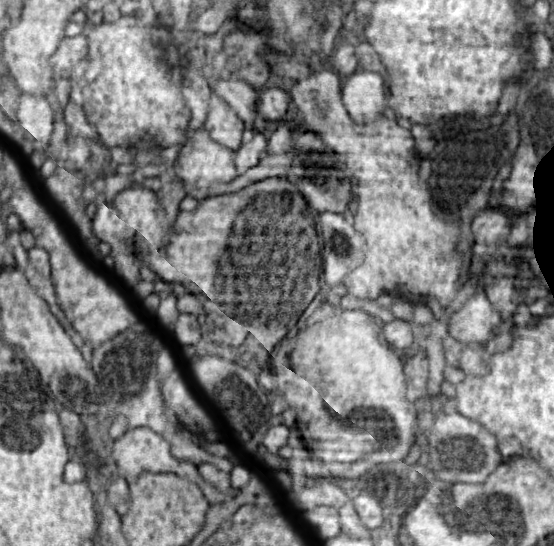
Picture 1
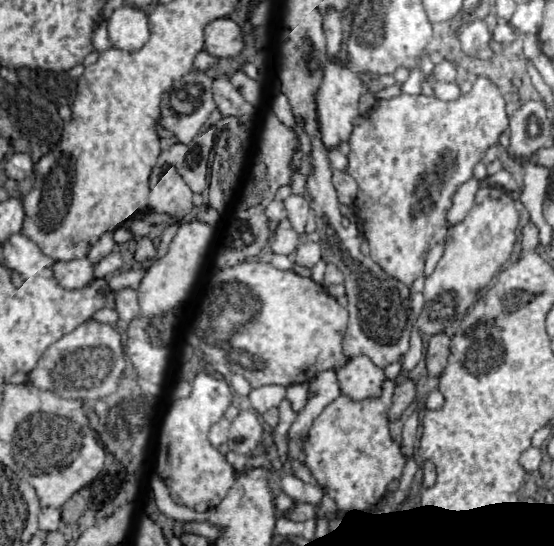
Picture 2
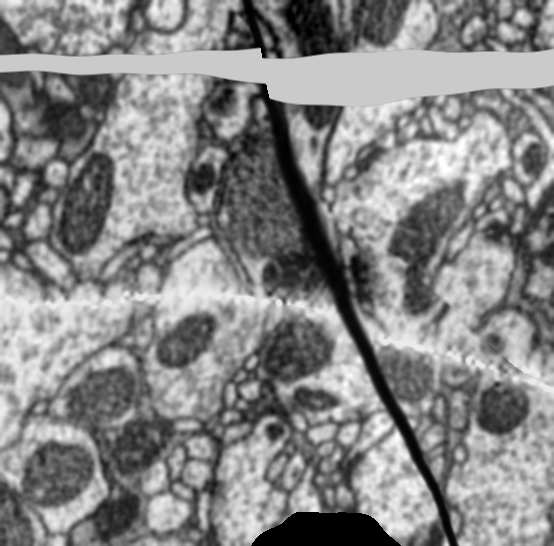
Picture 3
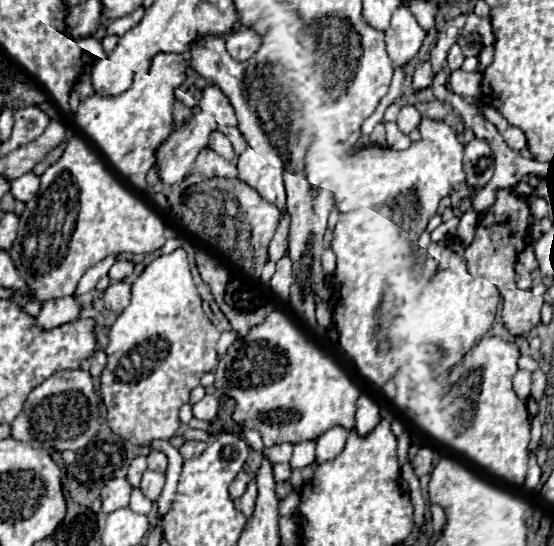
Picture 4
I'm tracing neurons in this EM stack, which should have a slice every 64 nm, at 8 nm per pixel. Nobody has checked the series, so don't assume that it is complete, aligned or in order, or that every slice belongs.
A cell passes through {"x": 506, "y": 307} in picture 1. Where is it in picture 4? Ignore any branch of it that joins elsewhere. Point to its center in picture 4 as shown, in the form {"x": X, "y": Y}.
{"x": 6, "y": 232}

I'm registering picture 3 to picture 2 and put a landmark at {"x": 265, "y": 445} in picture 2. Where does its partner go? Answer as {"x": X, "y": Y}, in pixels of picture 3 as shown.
{"x": 315, "y": 477}

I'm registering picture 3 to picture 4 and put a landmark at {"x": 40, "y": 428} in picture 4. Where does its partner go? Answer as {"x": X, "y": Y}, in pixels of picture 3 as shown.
{"x": 85, "y": 404}

